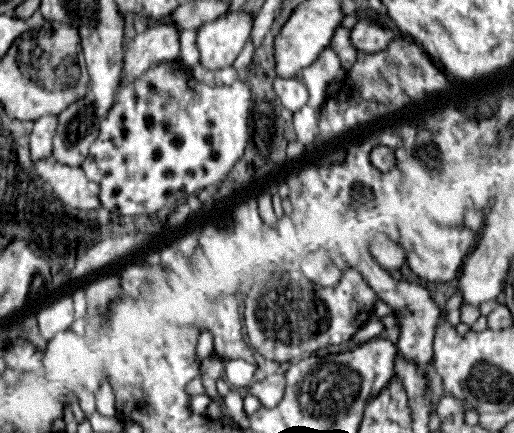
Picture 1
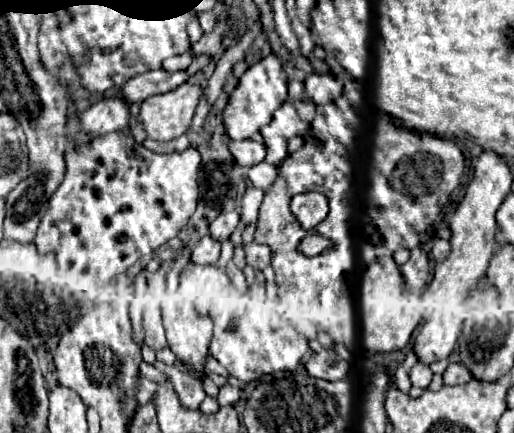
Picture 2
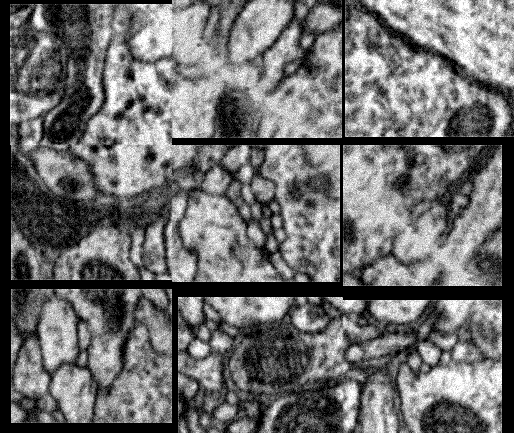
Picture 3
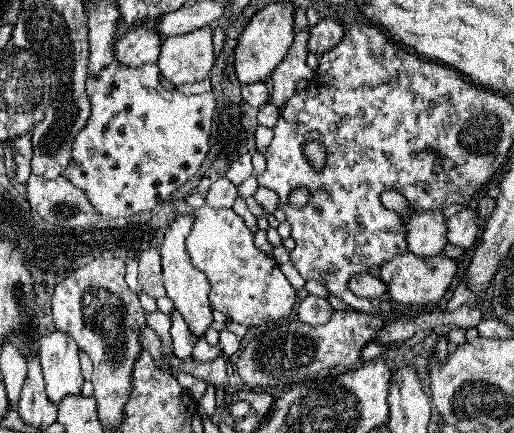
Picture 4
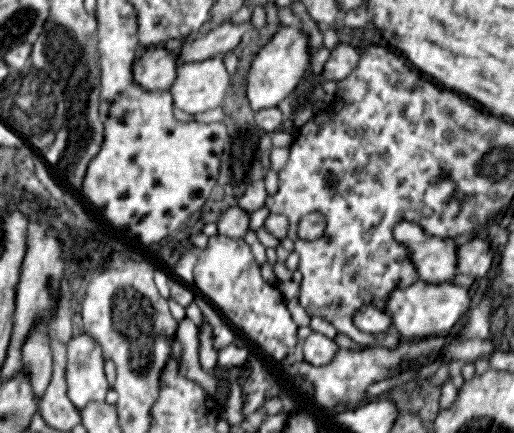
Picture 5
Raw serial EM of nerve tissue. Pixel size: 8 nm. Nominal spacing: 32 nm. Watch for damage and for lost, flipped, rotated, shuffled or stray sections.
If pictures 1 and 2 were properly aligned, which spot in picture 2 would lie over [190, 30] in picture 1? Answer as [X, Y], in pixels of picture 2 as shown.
[135, 105]

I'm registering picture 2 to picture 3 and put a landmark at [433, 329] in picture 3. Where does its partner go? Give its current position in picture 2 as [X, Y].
[423, 353]

